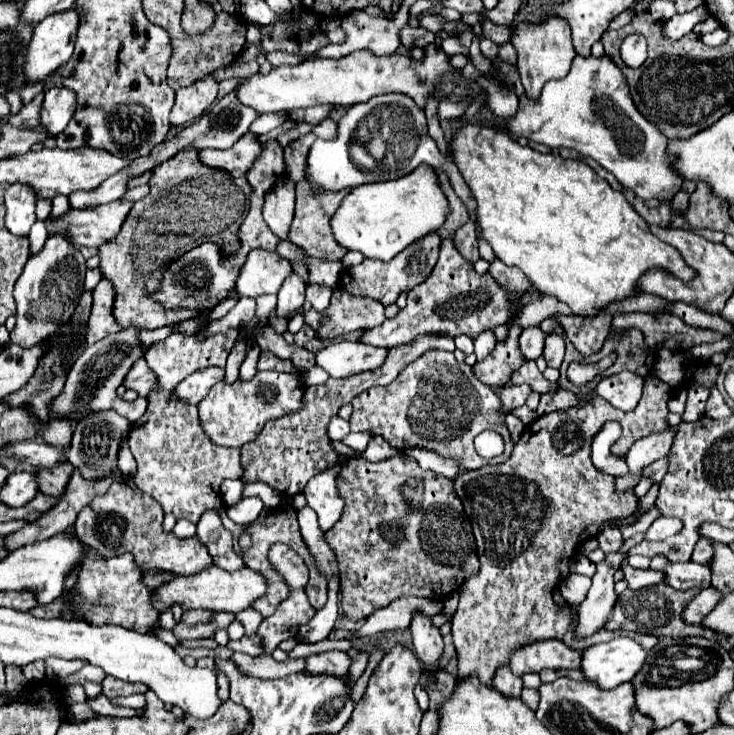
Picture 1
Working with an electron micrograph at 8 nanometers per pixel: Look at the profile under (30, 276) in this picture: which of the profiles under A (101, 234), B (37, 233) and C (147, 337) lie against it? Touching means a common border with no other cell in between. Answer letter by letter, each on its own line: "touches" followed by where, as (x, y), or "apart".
A: touches (66, 239)
B: touches (40, 249)
C: apart

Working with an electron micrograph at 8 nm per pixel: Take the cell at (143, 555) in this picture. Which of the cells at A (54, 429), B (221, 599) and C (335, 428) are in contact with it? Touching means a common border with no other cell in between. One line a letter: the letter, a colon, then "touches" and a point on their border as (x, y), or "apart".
A: apart
B: touches (194, 572)
C: apart

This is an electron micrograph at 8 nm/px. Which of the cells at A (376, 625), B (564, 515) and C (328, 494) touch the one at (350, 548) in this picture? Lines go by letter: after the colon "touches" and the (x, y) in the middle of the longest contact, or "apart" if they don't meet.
A: touches (400, 598)
B: touches (471, 532)
C: touches (341, 496)

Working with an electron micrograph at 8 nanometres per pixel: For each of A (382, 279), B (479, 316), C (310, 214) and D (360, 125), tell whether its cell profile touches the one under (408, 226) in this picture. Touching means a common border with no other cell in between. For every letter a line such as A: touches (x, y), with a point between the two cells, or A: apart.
A: touches (400, 250)
B: touches (444, 195)
C: touches (330, 224)
D: touches (393, 179)

